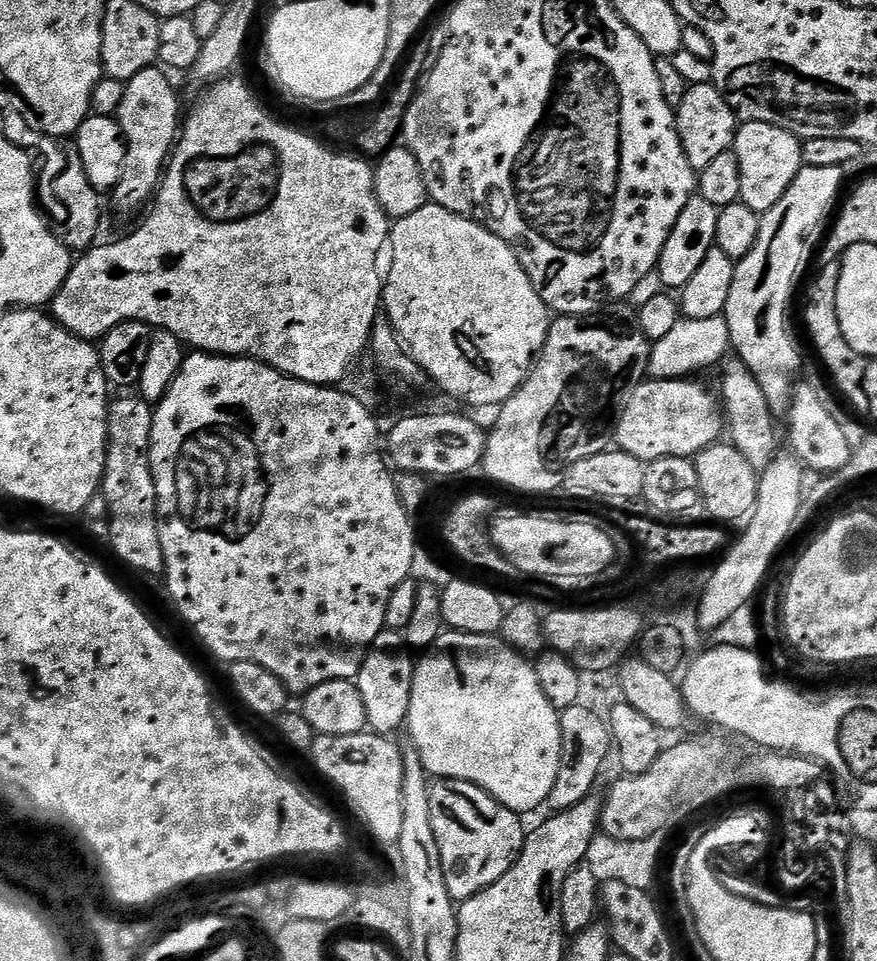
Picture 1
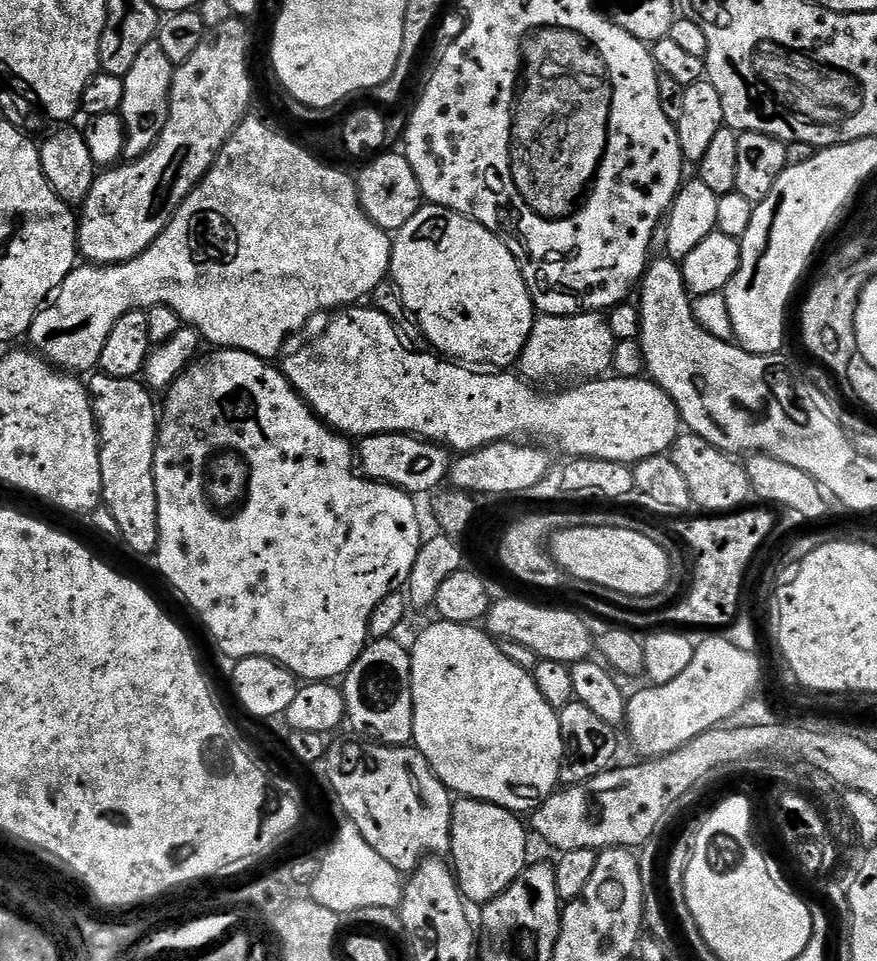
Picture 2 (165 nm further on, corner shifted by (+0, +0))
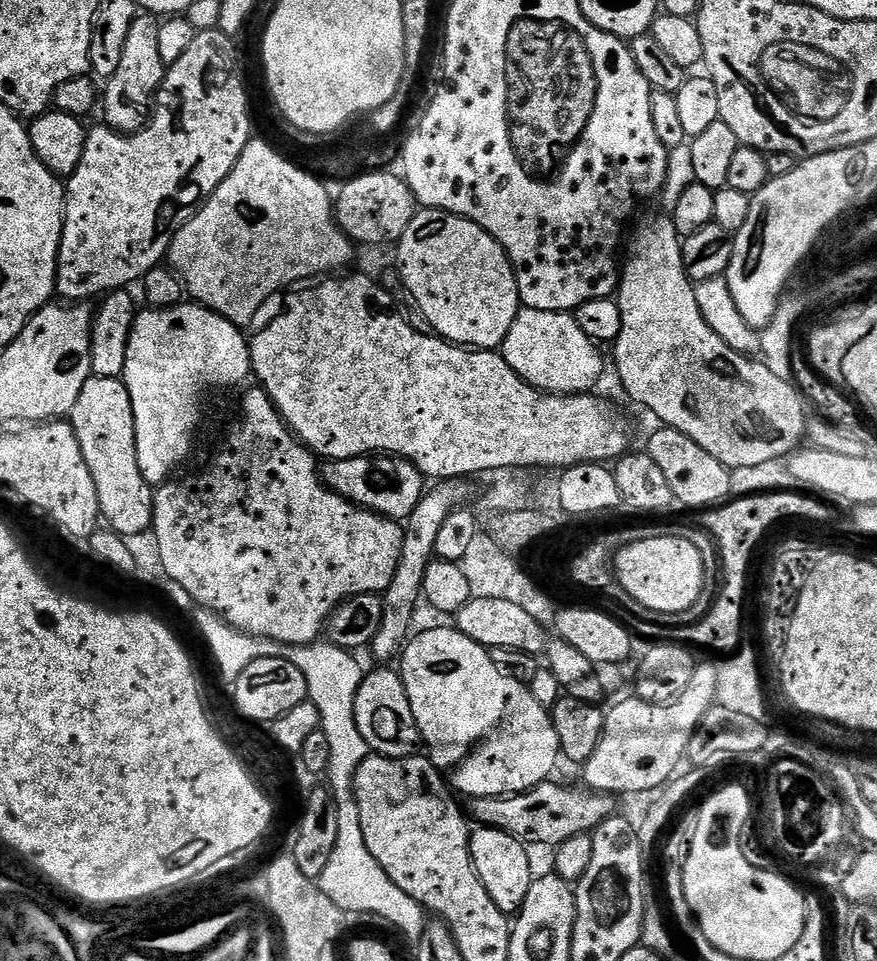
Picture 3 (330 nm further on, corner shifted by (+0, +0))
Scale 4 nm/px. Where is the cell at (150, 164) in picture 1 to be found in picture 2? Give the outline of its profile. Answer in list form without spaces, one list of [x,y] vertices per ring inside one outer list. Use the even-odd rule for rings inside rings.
[[[154,42],[146,45],[142,54],[134,58],[134,66],[124,75],[122,106],[119,118],[124,128],[125,161],[137,160],[152,149],[154,142],[162,134],[168,117],[168,95],[172,92],[172,73],[174,66]]]

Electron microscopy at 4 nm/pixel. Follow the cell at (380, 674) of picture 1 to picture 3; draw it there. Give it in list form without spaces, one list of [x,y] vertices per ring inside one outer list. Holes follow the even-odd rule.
[[[376,666],[373,672],[371,669],[365,675],[362,686],[358,686],[354,718],[358,722],[358,731],[362,733],[362,738],[366,738],[369,749],[375,755],[389,756],[395,760],[417,755],[422,744],[420,731],[414,710],[410,710],[410,698],[406,694],[404,680],[395,667]]]

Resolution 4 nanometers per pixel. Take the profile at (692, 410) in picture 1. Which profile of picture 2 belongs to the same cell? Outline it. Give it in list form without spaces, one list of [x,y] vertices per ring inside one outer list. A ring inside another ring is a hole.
[[[349,306],[343,310],[337,311],[331,317],[332,321],[328,324],[328,329],[317,338],[313,344],[308,344],[305,348],[297,350],[293,356],[285,355],[283,357],[282,371],[284,377],[292,383],[292,389],[308,403],[309,408],[320,417],[323,423],[327,424],[334,432],[339,432],[345,438],[363,438],[366,436],[381,436],[397,432],[403,436],[419,436],[422,440],[427,440],[434,444],[439,444],[445,449],[451,450],[456,454],[465,452],[476,452],[479,448],[485,448],[491,444],[503,444],[512,442],[519,438],[524,442],[539,442],[541,445],[549,446],[553,444],[556,448],[561,448],[565,452],[565,457],[579,458],[582,460],[605,460],[606,462],[618,462],[635,466],[639,460],[663,456],[676,443],[676,437],[681,435],[682,421],[680,411],[674,406],[670,394],[666,394],[664,389],[659,388],[654,381],[647,378],[639,380],[636,376],[616,376],[613,380],[609,378],[592,378],[587,382],[580,382],[577,388],[572,388],[569,392],[560,392],[557,396],[539,396],[535,392],[531,383],[525,382],[519,375],[513,374],[508,370],[473,370],[459,362],[453,362],[443,355],[428,352],[411,352],[407,348],[405,341],[396,333],[390,318],[378,311],[375,306]]]

